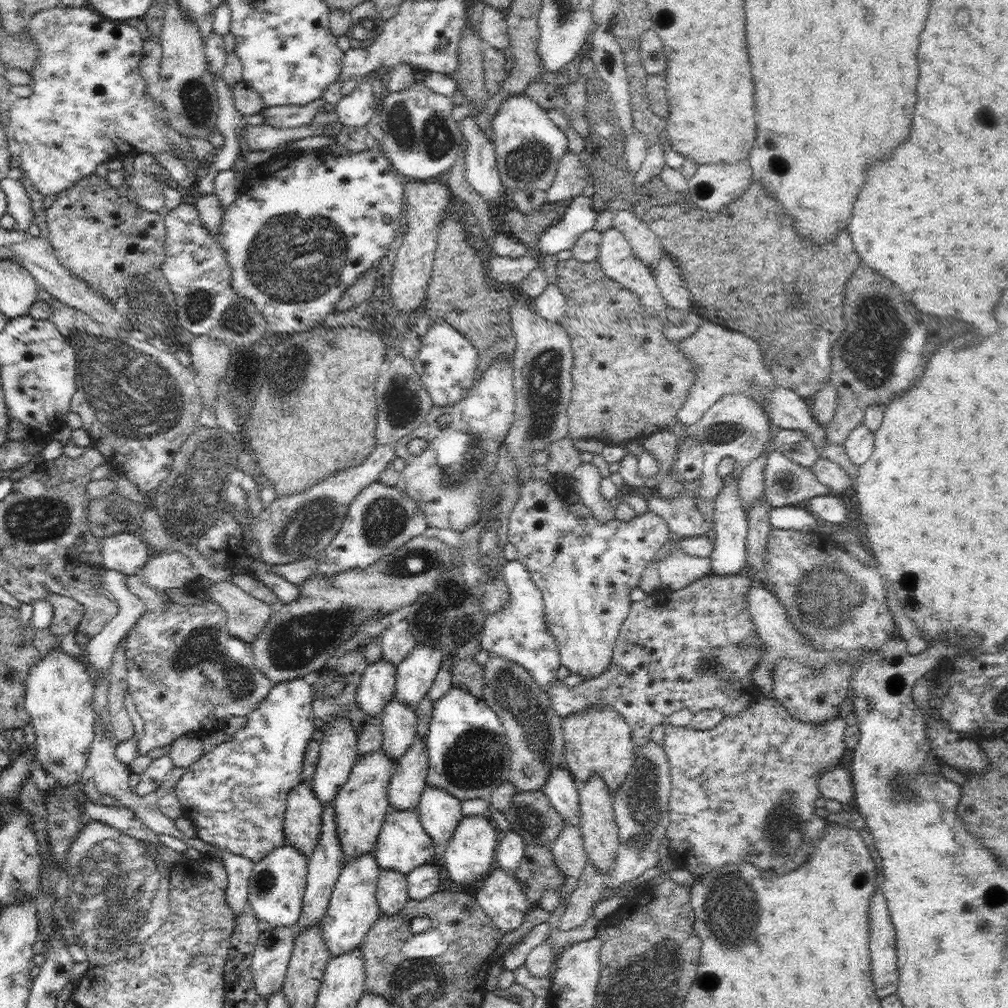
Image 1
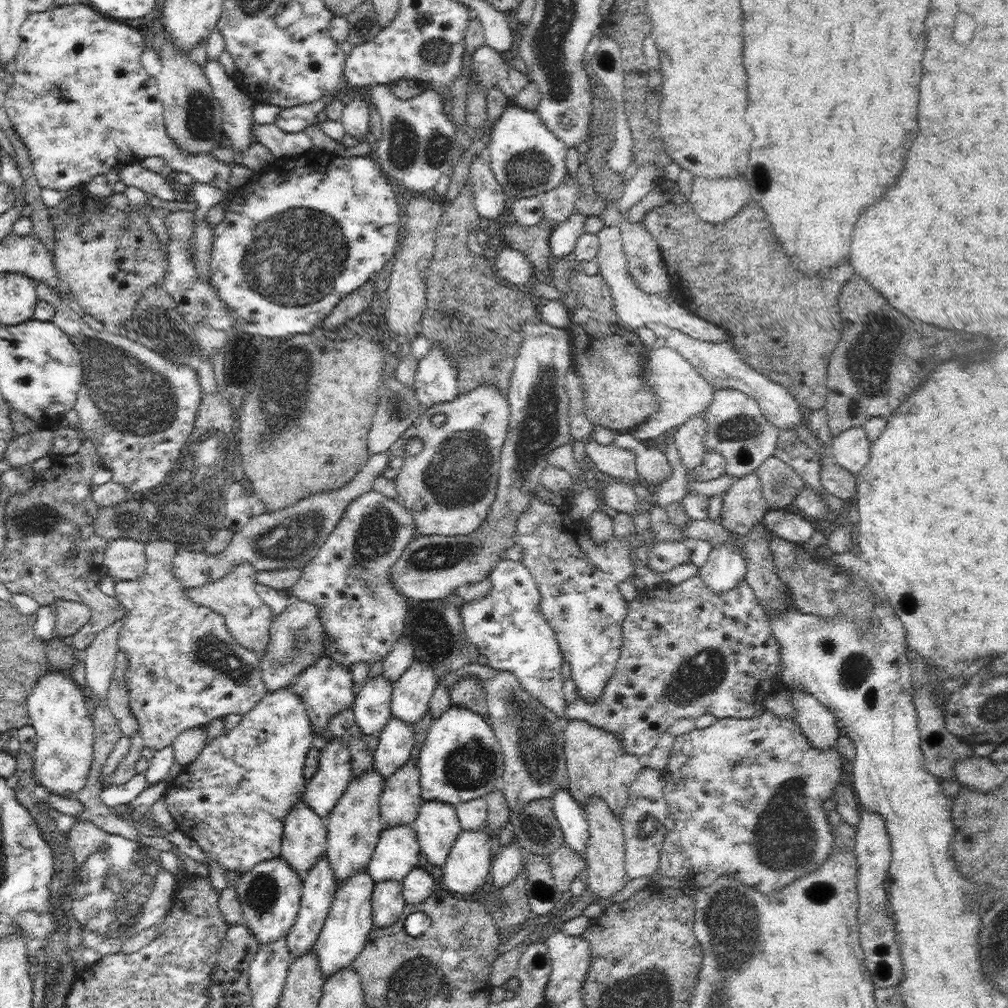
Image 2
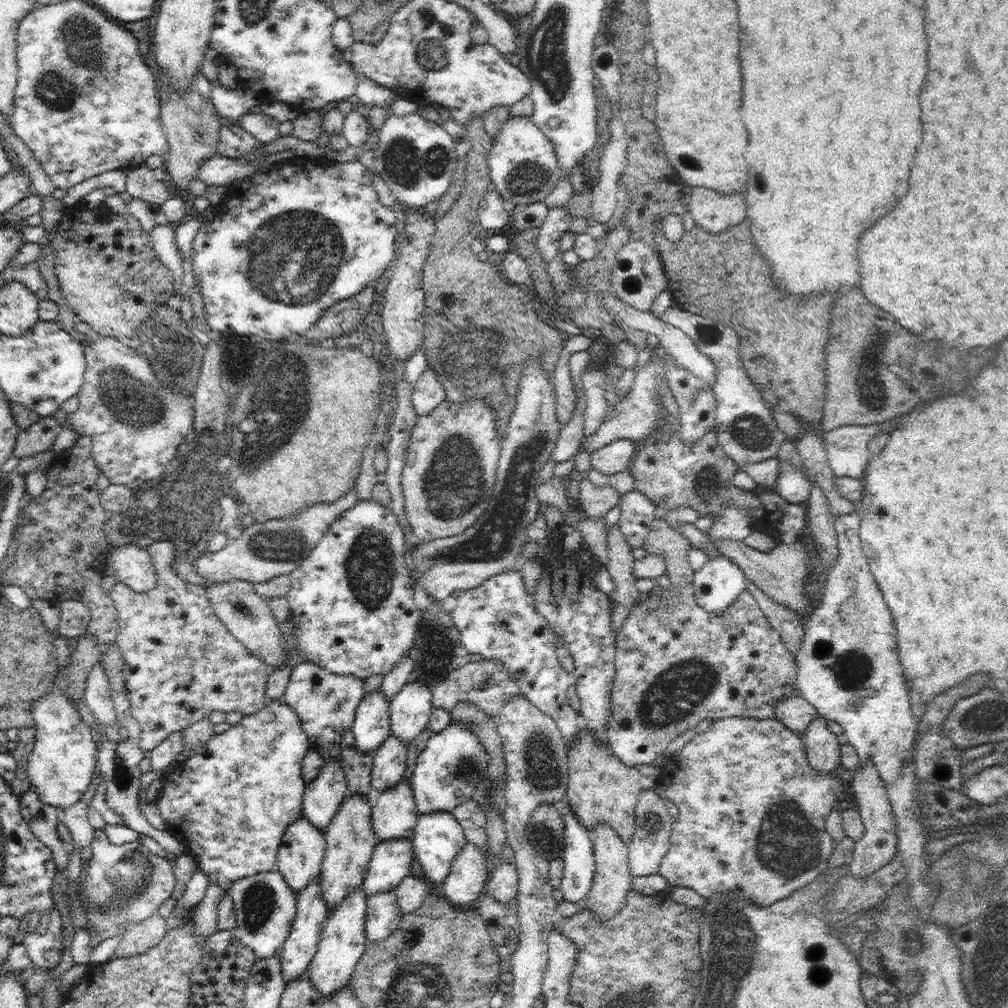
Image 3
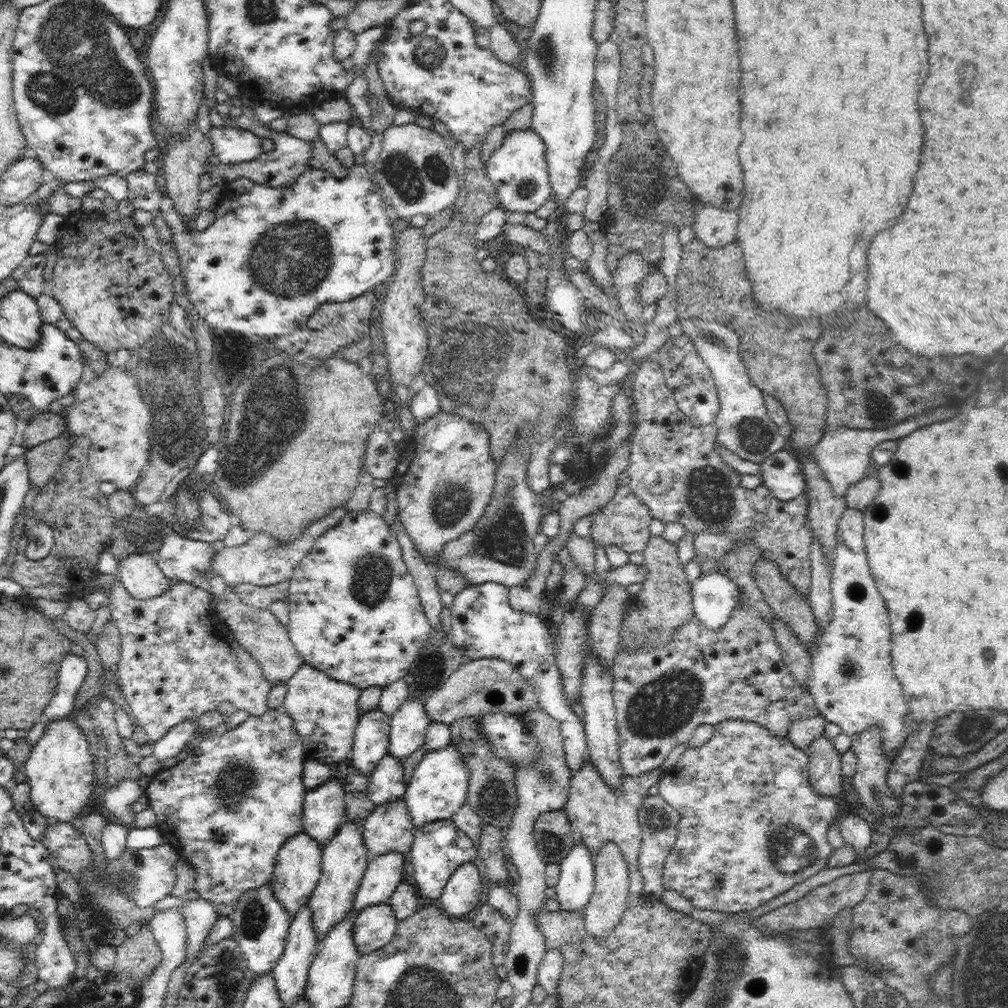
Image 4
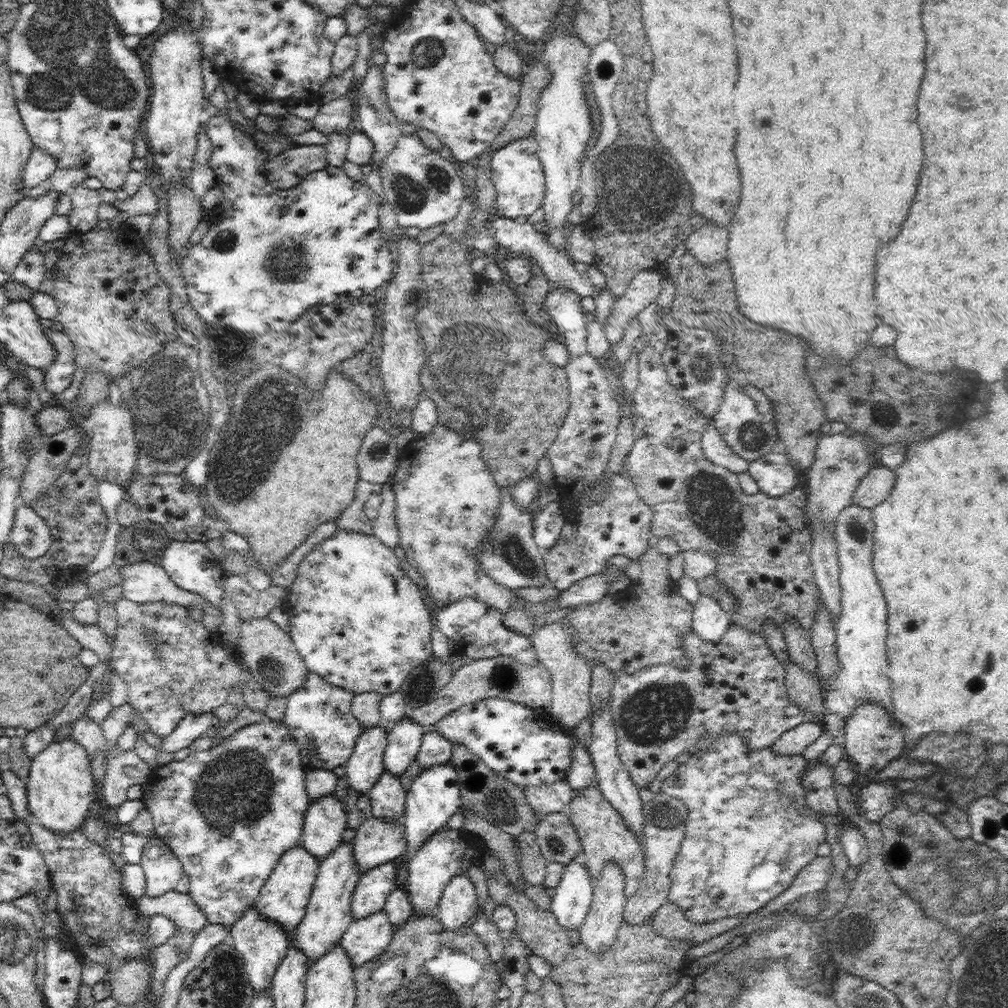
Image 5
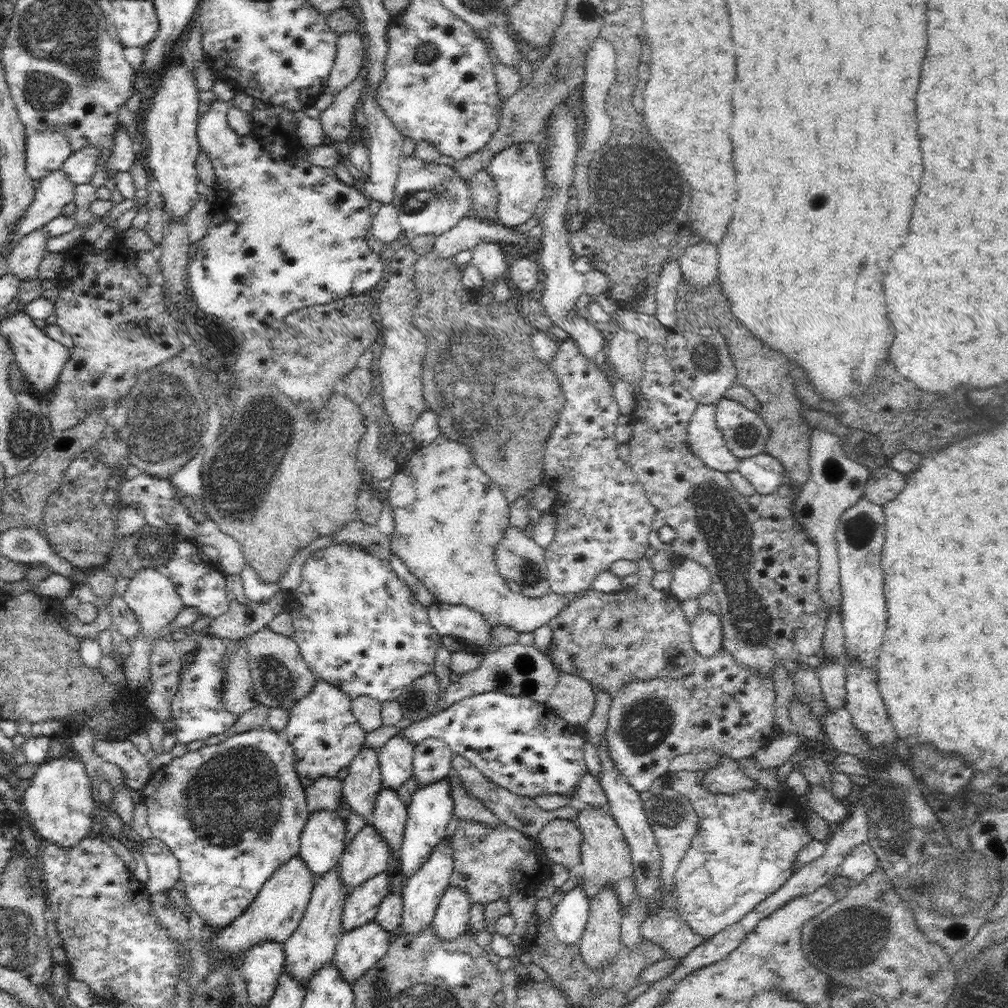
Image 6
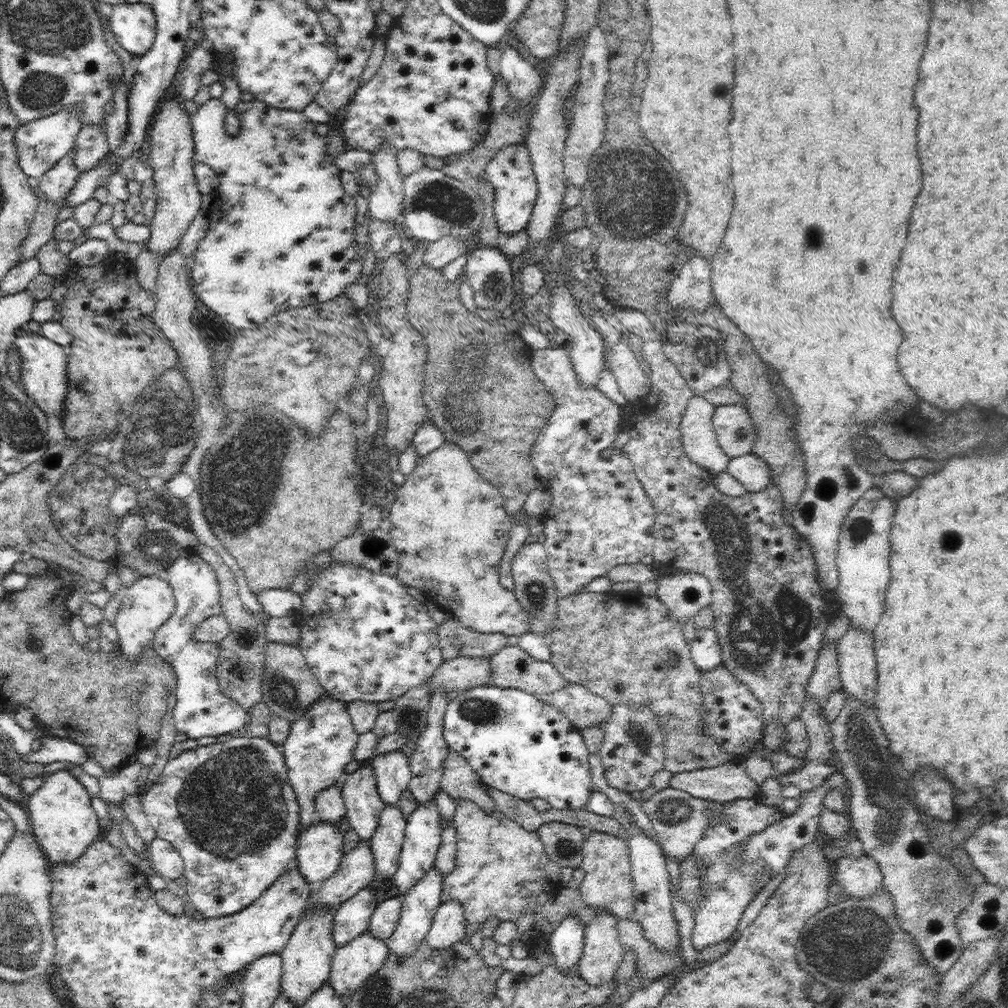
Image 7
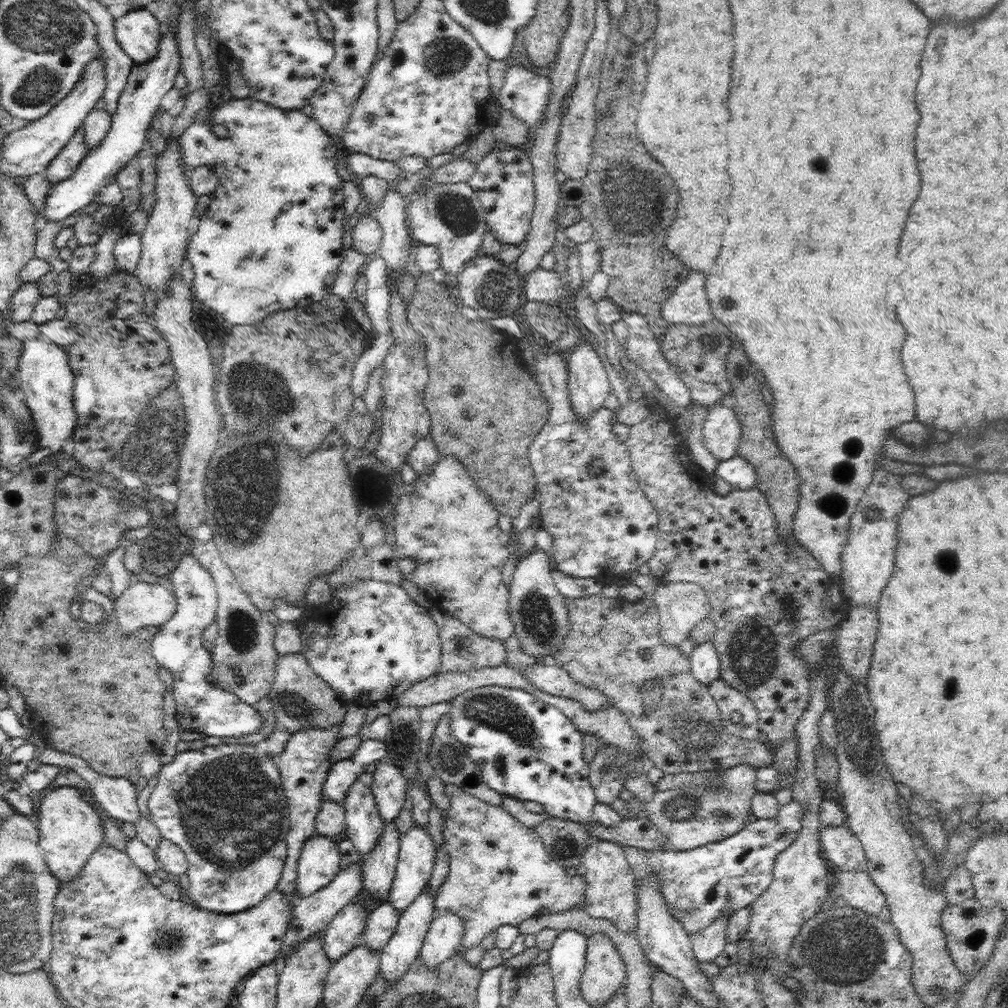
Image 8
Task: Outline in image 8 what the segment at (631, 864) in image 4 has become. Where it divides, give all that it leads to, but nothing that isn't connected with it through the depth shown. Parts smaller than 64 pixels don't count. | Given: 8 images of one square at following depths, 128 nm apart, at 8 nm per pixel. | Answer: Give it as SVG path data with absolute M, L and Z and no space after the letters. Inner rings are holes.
M598 839L590 842L580 864L586 867L584 878L586 880L585 907L591 917L595 919L608 919L620 931L636 932L638 900L636 890L636 877L626 859L622 845Z

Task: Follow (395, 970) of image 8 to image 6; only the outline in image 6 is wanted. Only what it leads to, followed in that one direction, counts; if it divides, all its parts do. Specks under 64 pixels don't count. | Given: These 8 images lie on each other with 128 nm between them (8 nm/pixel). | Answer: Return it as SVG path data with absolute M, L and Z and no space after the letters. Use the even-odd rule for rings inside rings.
M444 838L430 853L430 857L420 865L418 871L414 875L407 878L406 889L401 894L403 898L402 922L399 927L399 932L404 935L418 935L424 927L433 923L433 918L436 914L440 899L446 891L446 887L450 885L452 876L453 848L451 838Z

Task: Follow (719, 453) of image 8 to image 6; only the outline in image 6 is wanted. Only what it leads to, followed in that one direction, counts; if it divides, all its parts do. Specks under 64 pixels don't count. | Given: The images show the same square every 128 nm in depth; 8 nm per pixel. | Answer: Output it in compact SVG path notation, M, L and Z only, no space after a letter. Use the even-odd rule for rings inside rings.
M724 396L716 404L715 419L734 456L746 459L765 451L770 431L758 412Z

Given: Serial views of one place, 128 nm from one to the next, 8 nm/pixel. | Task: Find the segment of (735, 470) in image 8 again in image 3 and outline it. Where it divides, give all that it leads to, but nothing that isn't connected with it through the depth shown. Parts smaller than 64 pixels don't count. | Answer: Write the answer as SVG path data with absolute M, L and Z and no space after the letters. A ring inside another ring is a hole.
M780 460L780 478L776 490L790 503L804 503L810 496L811 480L796 466Z

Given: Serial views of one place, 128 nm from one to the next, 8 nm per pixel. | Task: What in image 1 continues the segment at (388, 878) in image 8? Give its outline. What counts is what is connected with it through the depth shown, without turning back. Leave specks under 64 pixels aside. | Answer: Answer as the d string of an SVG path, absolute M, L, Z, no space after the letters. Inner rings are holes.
M396 696L384 706L380 713L382 721L382 747L394 764L406 753L406 749L414 743L418 730L416 711L403 704Z

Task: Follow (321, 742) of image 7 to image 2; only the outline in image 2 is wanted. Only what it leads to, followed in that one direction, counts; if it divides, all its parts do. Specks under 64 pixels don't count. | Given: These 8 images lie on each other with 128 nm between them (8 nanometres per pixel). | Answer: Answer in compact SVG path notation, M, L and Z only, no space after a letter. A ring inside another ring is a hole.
M328 655L320 657L316 664L306 668L291 688L303 701L312 728L318 734L322 734L322 730L330 726L330 717L338 715L338 712L343 712L346 708L351 708L355 702L354 678L349 668L330 659Z

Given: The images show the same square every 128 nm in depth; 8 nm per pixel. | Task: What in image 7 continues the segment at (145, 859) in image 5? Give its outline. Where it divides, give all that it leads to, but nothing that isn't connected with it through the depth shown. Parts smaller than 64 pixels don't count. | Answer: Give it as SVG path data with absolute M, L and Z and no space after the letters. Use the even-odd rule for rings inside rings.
M157 837L146 849L148 860L154 864L156 874L165 881L176 880L184 874L182 856L166 840Z

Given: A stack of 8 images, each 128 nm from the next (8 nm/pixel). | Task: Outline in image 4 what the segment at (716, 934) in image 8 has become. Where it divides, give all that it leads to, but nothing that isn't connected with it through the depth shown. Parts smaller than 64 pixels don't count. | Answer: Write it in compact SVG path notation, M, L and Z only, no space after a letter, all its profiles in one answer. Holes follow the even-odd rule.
M726 719L713 727L714 735L708 742L700 747L686 749L680 755L678 763L670 771L663 771L658 782L659 796L681 814L677 824L677 838L675 844L670 847L670 853L668 853L664 865L662 882L664 882L666 889L678 891L678 893L682 893L684 897L690 899L692 905L696 908L732 914L754 910L761 904L770 902L772 898L784 894L798 882L801 883L819 870L826 868L828 859L834 851L830 842L828 842L827 831L829 825L832 824L832 820L844 812L844 803L838 803L838 798L834 795L820 795L810 785L807 753L805 750L794 746L788 736L776 737L768 731L768 727L762 727L754 721L744 719Z

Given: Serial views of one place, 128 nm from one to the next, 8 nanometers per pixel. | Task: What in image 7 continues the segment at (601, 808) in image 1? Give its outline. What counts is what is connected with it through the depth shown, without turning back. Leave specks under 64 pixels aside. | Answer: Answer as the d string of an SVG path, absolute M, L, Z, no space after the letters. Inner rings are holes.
M608 909L592 913L584 929L584 951L578 964L580 976L592 986L600 986L615 979L624 958L625 948L618 939L616 915Z

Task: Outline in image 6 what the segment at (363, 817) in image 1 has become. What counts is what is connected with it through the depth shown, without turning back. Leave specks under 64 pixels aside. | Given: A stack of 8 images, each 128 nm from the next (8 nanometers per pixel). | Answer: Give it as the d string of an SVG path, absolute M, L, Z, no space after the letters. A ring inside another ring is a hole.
M334 867L320 876L313 886L309 904L294 934L284 943L284 969L290 971L294 979L302 986L308 984L312 975L333 960L336 945L345 933L342 927L344 900L347 897L346 887L342 884L340 869Z

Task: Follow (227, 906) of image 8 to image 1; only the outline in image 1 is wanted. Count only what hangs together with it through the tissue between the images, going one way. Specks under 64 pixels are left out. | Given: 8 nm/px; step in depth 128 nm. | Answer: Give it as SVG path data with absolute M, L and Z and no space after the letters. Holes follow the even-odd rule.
M313 676L274 684L268 697L247 715L246 726L238 729L232 740L217 745L186 768L174 790L182 803L182 814L194 823L196 836L200 840L242 855L254 864L285 844L284 822L288 793L302 781L306 747L314 730L317 730L312 707L314 698Z

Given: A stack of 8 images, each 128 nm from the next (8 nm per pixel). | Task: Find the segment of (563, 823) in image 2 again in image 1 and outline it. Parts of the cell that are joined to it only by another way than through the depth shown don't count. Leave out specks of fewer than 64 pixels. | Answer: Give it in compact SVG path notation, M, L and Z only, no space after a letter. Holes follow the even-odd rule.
M566 764L550 767L550 777L541 791L548 797L563 823L580 826L580 804L578 782L574 781Z

